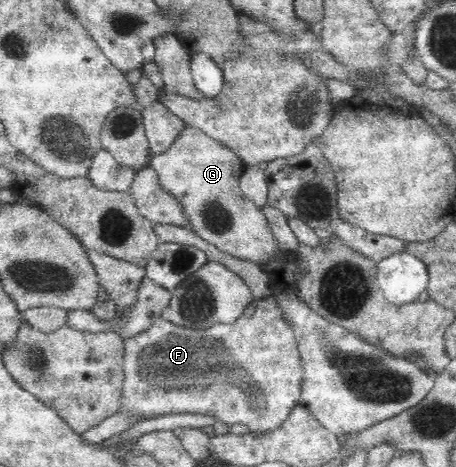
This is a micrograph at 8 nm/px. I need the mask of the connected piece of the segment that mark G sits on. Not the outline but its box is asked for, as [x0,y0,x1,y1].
[149,123,283,268]

